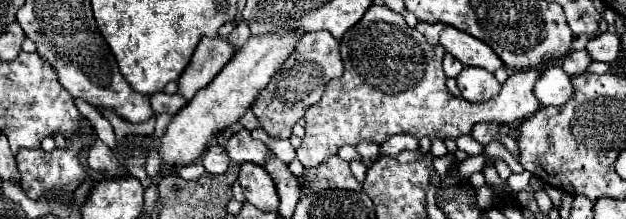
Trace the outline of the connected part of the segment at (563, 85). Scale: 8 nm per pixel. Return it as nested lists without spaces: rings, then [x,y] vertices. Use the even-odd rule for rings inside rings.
[[[553,66],[541,74],[533,92],[543,106],[561,106],[571,100],[573,84],[559,66]]]

